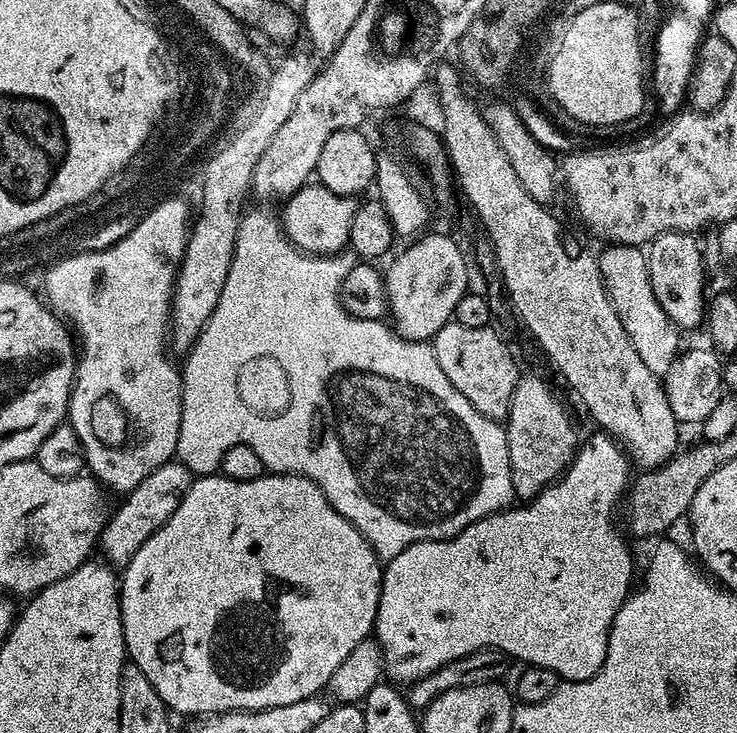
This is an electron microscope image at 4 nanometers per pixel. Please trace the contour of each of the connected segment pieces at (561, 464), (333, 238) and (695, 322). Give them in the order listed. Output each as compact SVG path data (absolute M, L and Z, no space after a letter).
M521 375L516 383L512 404L508 407L506 417L506 442L510 450L510 478L512 479L512 491L515 499L527 502L541 492L543 488L549 488L560 475L572 464L576 457L578 439L576 440L576 428L572 425L572 416L568 413L566 405L560 401L560 396L540 376Z
M309 182L283 201L282 231L293 248L309 256L334 256L348 248L350 224L354 222L358 204L353 197L326 190L318 182Z
M667 232L652 241L646 248L650 286L654 286L654 298L658 298L658 306L666 310L670 322L674 322L681 330L701 327L704 324L706 269L701 241L696 239L695 235L687 232Z

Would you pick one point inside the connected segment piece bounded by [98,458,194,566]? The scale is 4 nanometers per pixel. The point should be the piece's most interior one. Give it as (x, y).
(145, 509)

